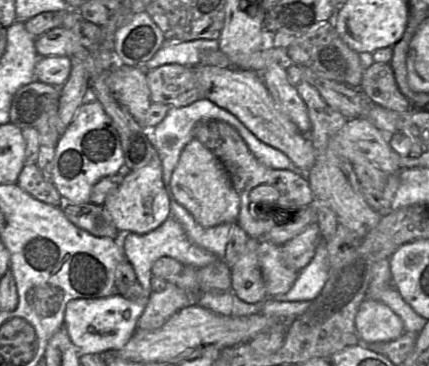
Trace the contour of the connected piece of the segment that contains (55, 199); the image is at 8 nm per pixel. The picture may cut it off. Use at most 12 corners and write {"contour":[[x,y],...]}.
{"contour":[[36,164],[25,165],[16,184],[52,206],[64,200]]}

